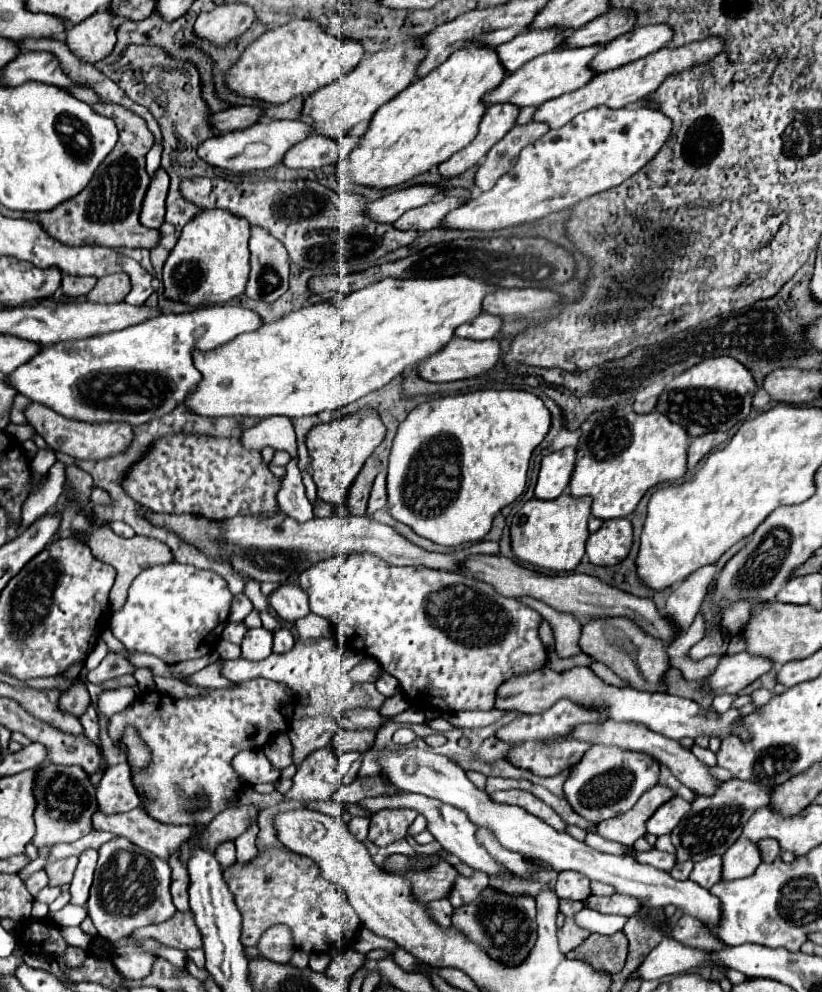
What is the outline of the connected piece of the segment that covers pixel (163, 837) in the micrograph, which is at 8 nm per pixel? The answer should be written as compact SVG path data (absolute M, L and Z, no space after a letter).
M134 808L124 814L96 812L92 818L92 826L96 830L124 836L130 842L134 842L136 846L140 846L164 860L172 852L176 852L182 846L182 842L186 842L194 832L190 826L162 824L162 822L150 818L142 808Z

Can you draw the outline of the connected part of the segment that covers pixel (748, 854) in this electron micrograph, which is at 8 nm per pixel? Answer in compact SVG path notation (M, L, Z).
M740 836L722 856L722 878L724 880L738 880L752 876L762 862L760 850L756 842L750 842L746 836Z

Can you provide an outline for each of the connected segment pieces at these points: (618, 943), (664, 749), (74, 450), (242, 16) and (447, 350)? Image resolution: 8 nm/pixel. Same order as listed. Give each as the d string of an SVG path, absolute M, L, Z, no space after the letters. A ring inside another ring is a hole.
M616 932L612 936L600 936L590 934L578 948L568 952L568 958L578 958L594 970L602 970L608 974L616 974L624 968L628 954L628 940L622 932Z
M608 720L604 722L602 726L594 726L594 724L588 724L588 726L578 726L574 730L574 738L582 740L582 742L590 742L590 744L614 744L614 746L620 746L620 748L626 748L626 750L640 750L640 752L646 752L650 756L654 756L656 760L660 760L660 764L668 766L672 770L672 774L682 782L686 784L692 792L696 794L702 794L702 796L710 796L714 794L714 790L718 790L718 786L722 784L722 780L714 778L708 770L708 766L698 760L690 750L682 748L676 740L670 740L670 738L664 738L652 730L648 730L646 726L642 724L636 724L636 722L614 722L614 720Z
M36 402L24 408L24 416L28 424L34 426L34 430L48 442L52 450L64 452L72 458L102 460L126 450L126 446L132 440L132 426L126 426L126 422L100 422L100 424L78 422L76 418L62 418L62 414L54 414L54 410L50 410L48 406L38 406Z
M220 4L212 12L200 14L194 22L194 34L214 46L226 46L240 38L254 22L254 10L246 4Z
M452 338L438 354L424 358L416 374L426 382L454 382L490 370L500 358L496 340Z

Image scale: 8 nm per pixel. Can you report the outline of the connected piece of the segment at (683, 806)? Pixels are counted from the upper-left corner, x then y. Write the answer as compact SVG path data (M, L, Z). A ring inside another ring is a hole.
M674 796L670 802L666 802L664 806L660 806L654 816L646 822L646 828L650 834L654 836L664 836L670 834L674 830L674 826L678 826L678 822L682 820L682 816L690 810L690 802L686 802L680 796Z

